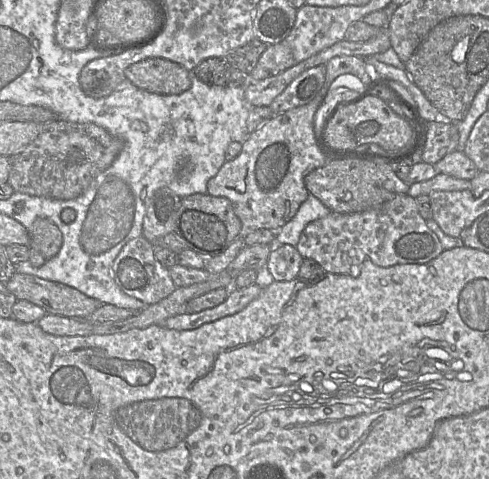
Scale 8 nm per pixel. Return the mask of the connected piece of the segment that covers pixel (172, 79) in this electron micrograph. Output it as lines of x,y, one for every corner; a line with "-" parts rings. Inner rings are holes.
149,58
127,67
126,79
152,94
179,95
191,86
190,73
180,64
163,58

